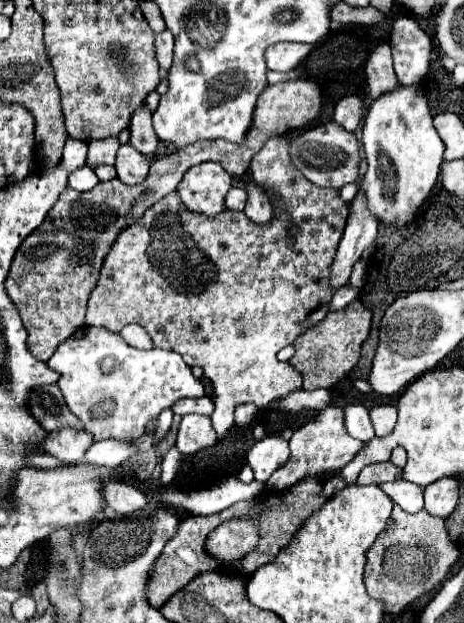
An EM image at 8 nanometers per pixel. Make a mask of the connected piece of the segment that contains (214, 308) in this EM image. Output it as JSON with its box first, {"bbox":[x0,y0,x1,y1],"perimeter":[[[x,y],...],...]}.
{"bbox":[87,137,349,439],"perimeter":[[[271,137],[257,151],[257,155],[253,157],[253,161],[251,161],[251,175],[255,175],[255,181],[257,181],[259,187],[267,185],[267,189],[275,189],[275,193],[279,193],[279,197],[283,197],[283,201],[285,201],[283,205],[287,205],[287,211],[291,213],[291,225],[295,225],[295,229],[299,229],[299,237],[295,237],[297,239],[295,241],[295,249],[287,249],[287,237],[285,237],[285,233],[287,233],[287,217],[279,217],[279,213],[273,213],[273,219],[267,225],[255,225],[245,213],[229,213],[229,211],[223,211],[223,213],[219,213],[219,217],[209,219],[209,217],[203,217],[199,213],[189,213],[185,209],[185,205],[179,201],[179,193],[169,193],[157,205],[147,209],[145,215],[137,223],[133,223],[133,225],[129,225],[127,229],[121,231],[121,235],[117,237],[117,241],[113,243],[111,251],[105,257],[105,263],[101,267],[99,283],[93,289],[93,293],[89,297],[89,305],[87,305],[87,325],[101,325],[101,327],[107,327],[111,331],[121,331],[123,325],[127,325],[127,323],[139,323],[151,335],[155,347],[181,353],[189,367],[197,365],[197,367],[201,367],[205,371],[205,377],[211,381],[213,391],[215,391],[215,411],[211,415],[211,421],[213,421],[213,427],[215,427],[219,439],[225,437],[227,431],[233,427],[233,409],[235,409],[235,405],[239,405],[239,403],[253,403],[255,407],[265,409],[265,407],[271,407],[271,403],[285,399],[289,393],[301,391],[301,375],[289,363],[277,361],[275,355],[283,347],[291,345],[303,331],[307,331],[307,327],[309,327],[307,325],[307,317],[311,313],[331,305],[331,297],[333,297],[333,292],[329,288],[331,261],[335,259],[335,249],[337,249],[339,241],[341,241],[341,235],[343,235],[343,229],[345,229],[349,205],[341,199],[337,189],[317,187],[311,181],[307,181],[301,175],[301,171],[291,163],[287,147],[289,147],[287,139]]]}

